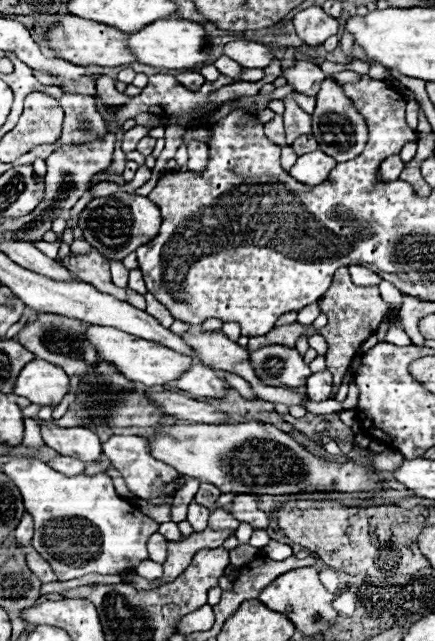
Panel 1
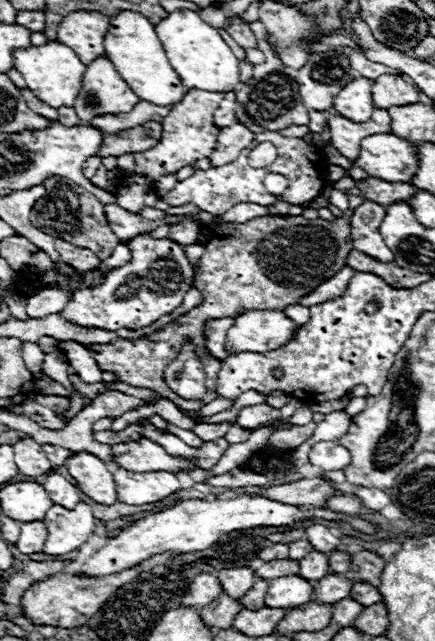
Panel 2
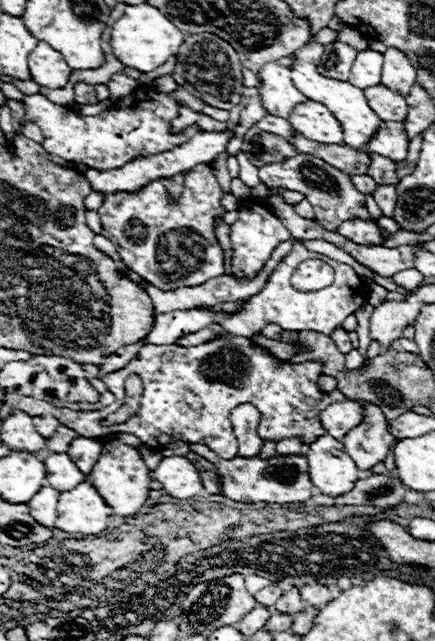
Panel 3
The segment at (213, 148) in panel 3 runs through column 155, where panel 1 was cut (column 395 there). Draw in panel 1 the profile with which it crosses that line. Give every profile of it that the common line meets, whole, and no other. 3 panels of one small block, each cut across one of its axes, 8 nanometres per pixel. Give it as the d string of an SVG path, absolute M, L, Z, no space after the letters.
M398 154L396 156L390 156L390 158L386 158L380 164L380 168L378 168L378 180L382 180L382 182L398 180L398 176L400 176L402 170L404 170L404 162L400 160L400 156Z

